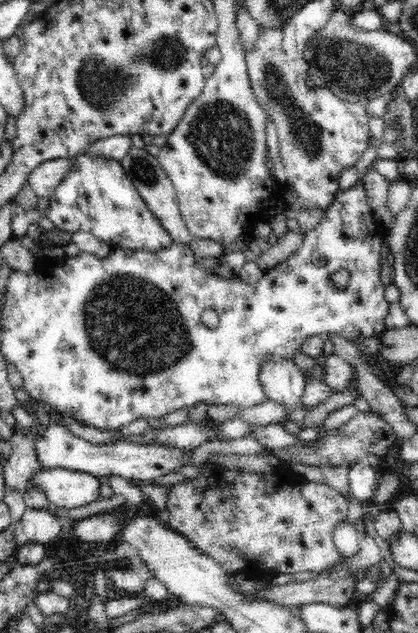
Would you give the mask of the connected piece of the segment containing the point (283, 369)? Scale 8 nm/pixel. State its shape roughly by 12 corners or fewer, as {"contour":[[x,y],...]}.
{"contour":[[269,357],[258,378],[266,399],[300,423],[307,381],[294,361]]}

